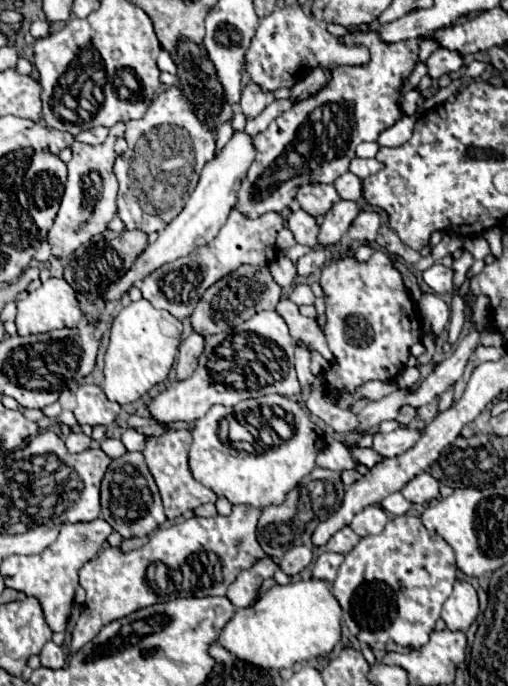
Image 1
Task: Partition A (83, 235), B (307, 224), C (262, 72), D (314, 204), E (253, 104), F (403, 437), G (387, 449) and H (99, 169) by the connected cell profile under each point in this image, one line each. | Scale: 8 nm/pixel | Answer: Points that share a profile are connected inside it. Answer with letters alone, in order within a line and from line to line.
A H
B
C
D
E
F G

